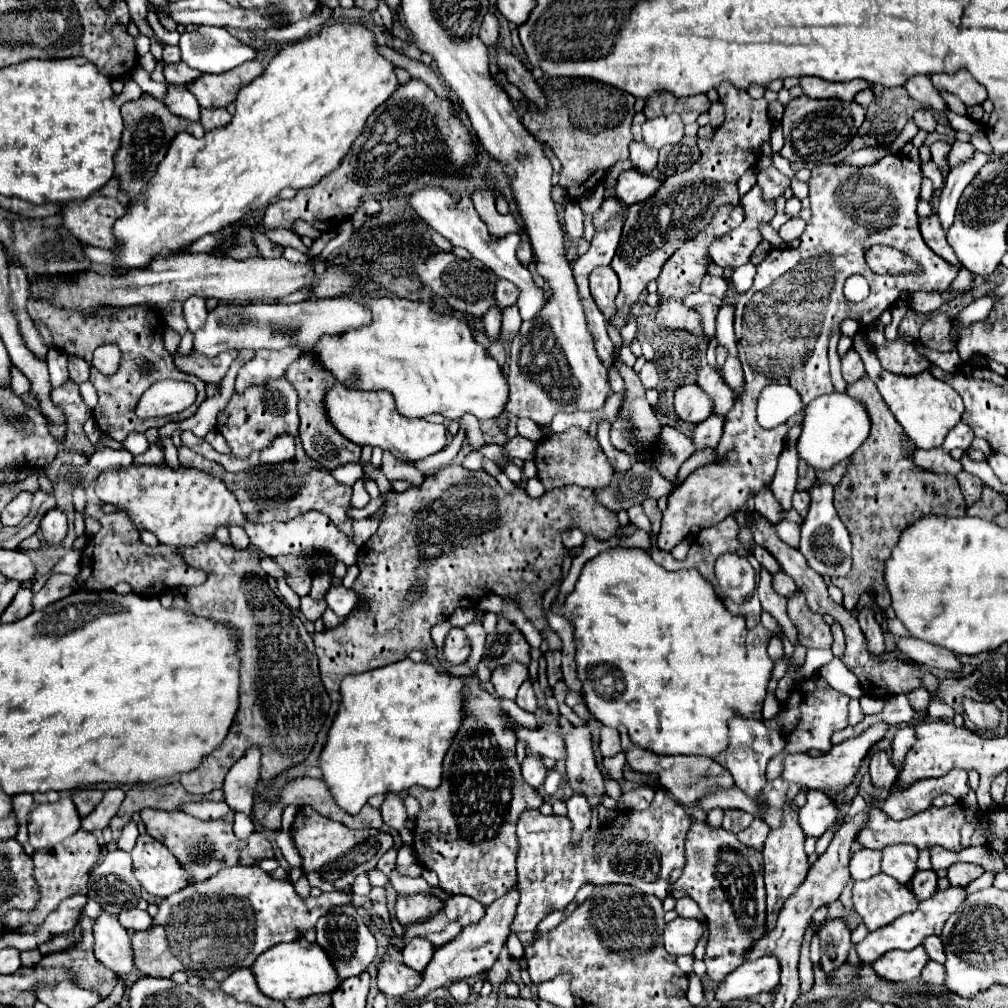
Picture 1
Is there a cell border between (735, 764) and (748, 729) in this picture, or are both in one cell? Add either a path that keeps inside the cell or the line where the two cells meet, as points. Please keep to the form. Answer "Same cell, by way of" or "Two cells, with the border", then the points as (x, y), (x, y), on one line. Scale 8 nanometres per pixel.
Same cell, by way of (741, 767)

